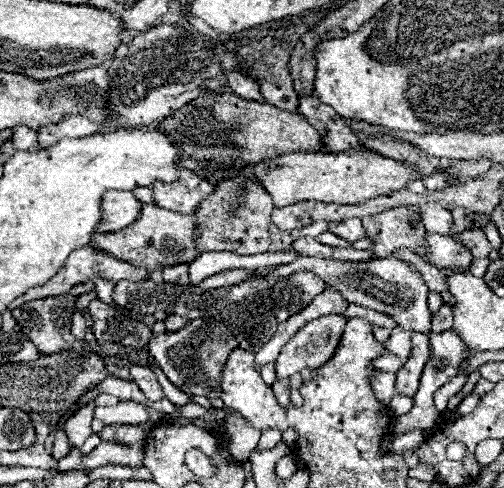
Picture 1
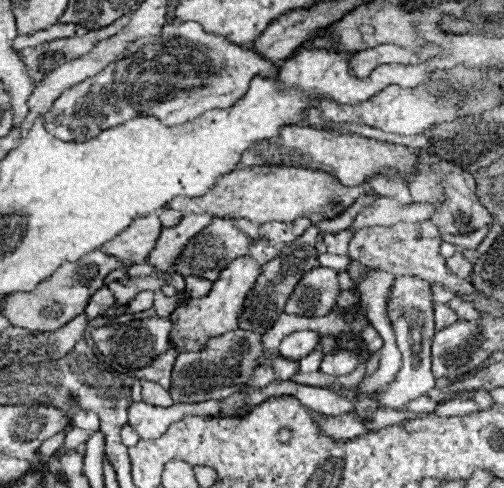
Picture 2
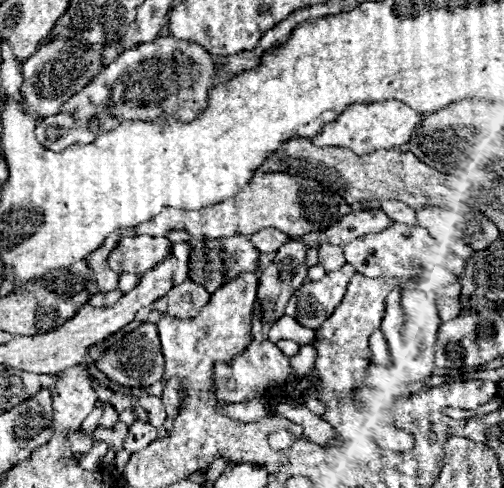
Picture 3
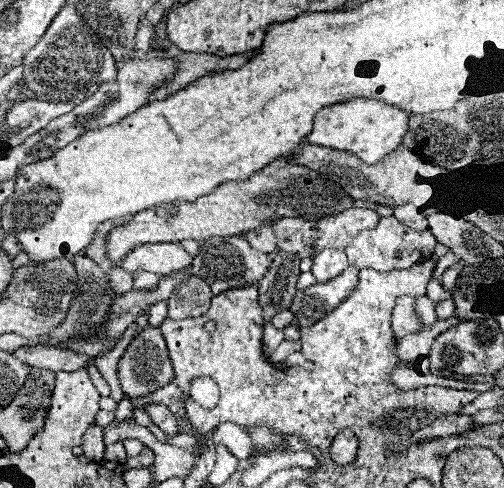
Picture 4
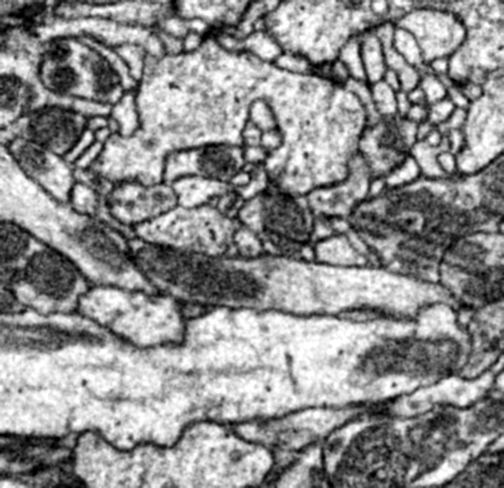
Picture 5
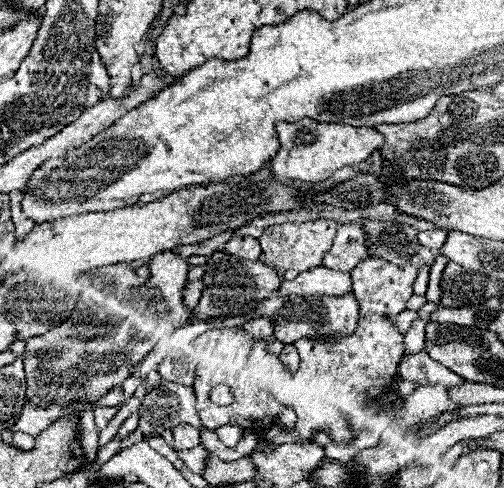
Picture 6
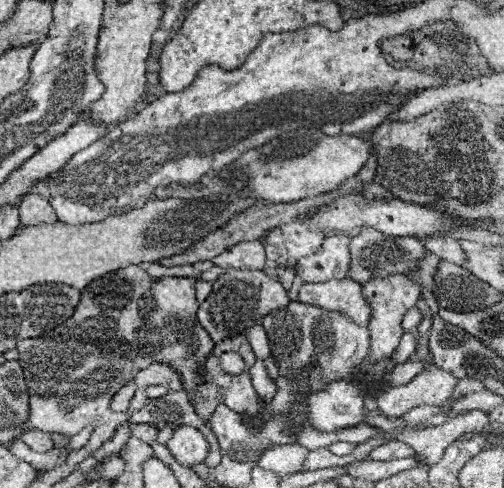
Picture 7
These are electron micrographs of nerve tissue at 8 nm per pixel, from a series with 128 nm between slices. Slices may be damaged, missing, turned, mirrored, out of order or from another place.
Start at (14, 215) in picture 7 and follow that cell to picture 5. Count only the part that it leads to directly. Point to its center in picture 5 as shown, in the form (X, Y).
(491, 327)

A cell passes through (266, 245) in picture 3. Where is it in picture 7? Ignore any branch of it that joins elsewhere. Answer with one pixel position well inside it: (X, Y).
(250, 255)

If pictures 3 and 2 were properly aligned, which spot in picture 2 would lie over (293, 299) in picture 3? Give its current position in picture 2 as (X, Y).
(296, 293)

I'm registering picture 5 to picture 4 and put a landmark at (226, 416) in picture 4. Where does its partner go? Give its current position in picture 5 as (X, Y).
(333, 90)

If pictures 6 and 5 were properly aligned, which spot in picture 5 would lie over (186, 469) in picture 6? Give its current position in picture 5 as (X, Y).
(392, 57)

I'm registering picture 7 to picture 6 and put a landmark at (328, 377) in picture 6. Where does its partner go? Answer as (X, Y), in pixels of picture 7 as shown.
(334, 378)

